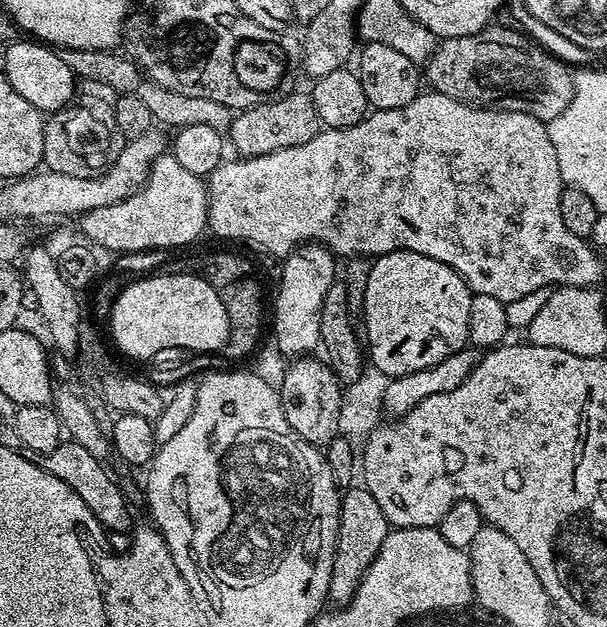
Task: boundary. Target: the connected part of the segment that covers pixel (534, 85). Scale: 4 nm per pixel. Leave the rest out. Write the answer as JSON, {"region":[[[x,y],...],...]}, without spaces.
{"region":[[[488,26],[468,36],[440,39],[425,62],[426,83],[428,80],[436,92],[472,106],[520,112],[544,122],[557,118],[573,98],[572,69],[522,31],[495,27]]]}

